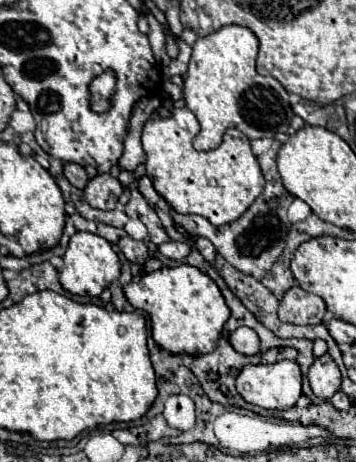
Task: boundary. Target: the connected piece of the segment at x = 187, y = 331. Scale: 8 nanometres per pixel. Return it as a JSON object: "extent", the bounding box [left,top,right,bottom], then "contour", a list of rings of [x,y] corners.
{"extent":[124,263,230,355],"contour":[[[180,263],[176,267],[162,267],[154,273],[142,273],[124,287],[126,299],[150,315],[150,329],[154,341],[176,355],[204,355],[218,347],[224,323],[230,317],[226,299],[222,297],[214,279],[198,267]]]}

